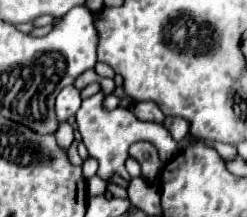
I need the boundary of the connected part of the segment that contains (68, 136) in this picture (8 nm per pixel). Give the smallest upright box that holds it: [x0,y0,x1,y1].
[56,122,74,150]

